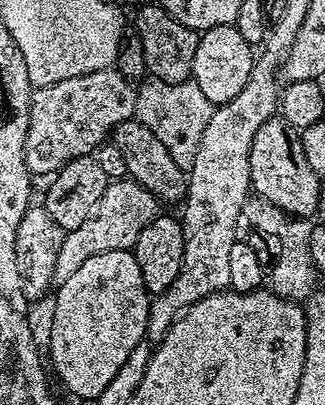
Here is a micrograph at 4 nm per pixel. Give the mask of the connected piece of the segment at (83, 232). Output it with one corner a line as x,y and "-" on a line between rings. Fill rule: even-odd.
131,177
109,182
108,187
102,193
102,197
98,197
98,205
94,205
94,209
90,209
86,221
82,221
82,225
78,225
78,229
65,234
62,241
62,250
58,252
58,265
54,265
53,284
64,283
66,277
72,276
85,261
90,261
90,257
98,257
98,253
132,251
138,241
138,233
142,233
142,229
146,229
146,225
150,225
150,221
161,214
161,211
161,200
148,192
142,184
135,183

